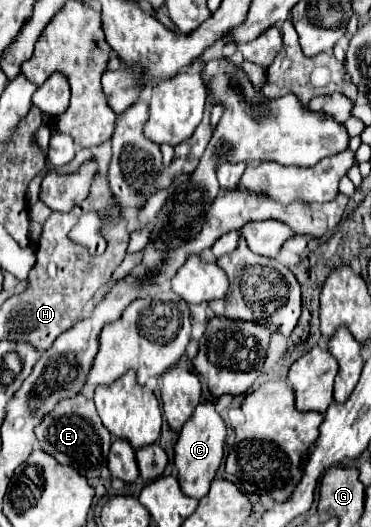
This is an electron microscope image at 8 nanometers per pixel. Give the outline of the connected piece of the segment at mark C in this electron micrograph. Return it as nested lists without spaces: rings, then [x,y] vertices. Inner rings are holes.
[[[200,403],[194,411],[194,415],[186,421],[186,425],[180,431],[180,437],[174,447],[174,465],[178,471],[178,483],[184,495],[202,499],[208,495],[210,483],[216,475],[216,469],[222,463],[224,455],[224,439],[226,439],[226,425],[222,417],[216,413],[212,403]]]

